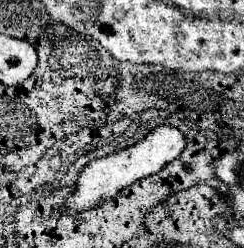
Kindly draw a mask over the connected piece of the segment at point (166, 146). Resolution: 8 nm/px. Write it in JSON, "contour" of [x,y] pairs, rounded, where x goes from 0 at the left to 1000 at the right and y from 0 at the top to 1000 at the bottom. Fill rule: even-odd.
{"contour":[[[643,504],[635,520],[619,520],[578,569],[561,569],[537,593],[512,593],[480,617],[381,641],[365,665],[348,665],[307,730],[307,770],[266,802],[258,859],[332,859],[357,843],[389,843],[414,810],[439,802],[471,802],[512,754],[545,746],[553,730],[611,714],[627,698],[652,698],[684,657],[701,657],[709,641],[725,641],[742,625],[742,609],[758,601],[758,552],[725,512],[701,504]]]}

